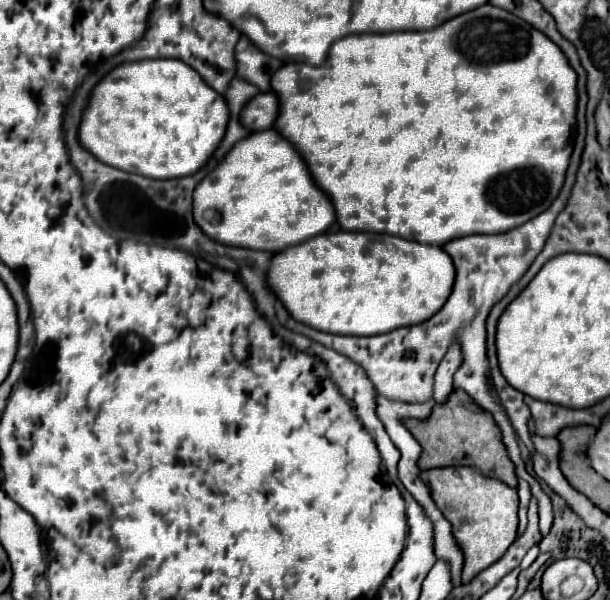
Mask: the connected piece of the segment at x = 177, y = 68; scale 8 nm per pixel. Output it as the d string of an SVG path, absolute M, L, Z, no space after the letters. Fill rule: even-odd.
M144 59L144 61L136 61L136 63L122 63L98 81L98 85L92 89L90 101L82 113L82 121L78 127L78 139L80 139L80 145L88 153L92 153L98 161L102 161L110 167L126 169L128 173L138 173L138 175L154 177L154 179L174 179L174 177L186 177L190 173L196 173L208 161L208 157L214 153L214 149L218 147L220 139L224 137L224 129L226 129L226 105L222 105L222 95L216 93L214 89L210 89L190 65L186 65L184 61L178 61L178 59Z

